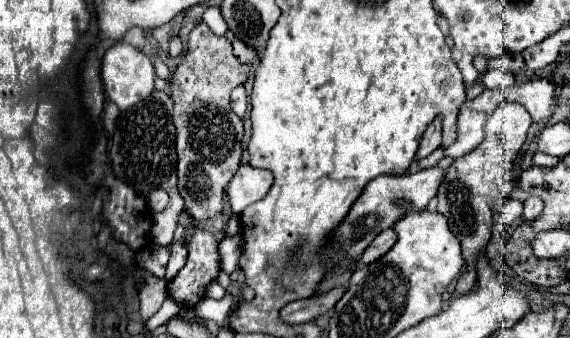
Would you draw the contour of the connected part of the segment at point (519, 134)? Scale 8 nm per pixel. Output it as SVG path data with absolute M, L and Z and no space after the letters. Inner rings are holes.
M503 102L485 122L485 140L467 156L461 156L447 170L445 180L437 194L437 212L449 220L451 232L459 238L463 248L463 258L467 262L467 272L461 274L455 294L467 294L473 290L477 280L477 258L485 252L491 238L491 228L497 218L495 206L505 204L515 188L515 160L519 158L521 146L525 144L527 128L531 126L529 112L519 104Z

